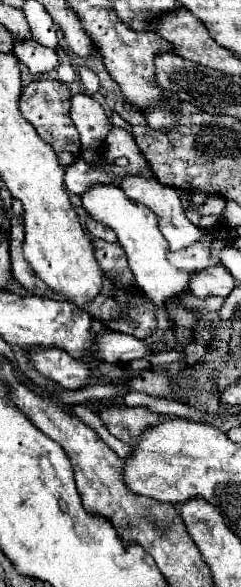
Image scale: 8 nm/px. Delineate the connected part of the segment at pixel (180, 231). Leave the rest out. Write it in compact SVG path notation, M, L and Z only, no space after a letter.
M125 175L125 177L113 177L113 181L117 183L117 187L119 187L131 201L141 203L141 205L147 205L147 207L157 215L157 219L159 219L159 229L161 229L163 237L169 241L169 245L171 245L173 251L183 249L183 247L189 247L189 245L201 241L203 229L197 227L197 225L193 225L193 223L185 217L181 199L179 199L179 195L177 195L175 189L161 185L155 177L143 179L143 177L137 177L137 175Z

